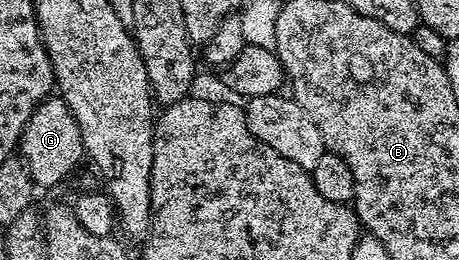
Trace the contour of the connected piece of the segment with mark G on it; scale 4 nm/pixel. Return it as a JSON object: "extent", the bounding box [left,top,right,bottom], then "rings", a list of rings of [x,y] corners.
{"extent":[19,96,84,189],"rings":[[[59,96],[46,98],[32,113],[31,120],[21,134],[19,154],[26,163],[29,177],[40,189],[57,185],[74,170],[81,158],[84,159],[82,133],[79,132],[78,122]]]}

